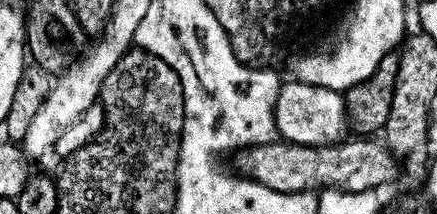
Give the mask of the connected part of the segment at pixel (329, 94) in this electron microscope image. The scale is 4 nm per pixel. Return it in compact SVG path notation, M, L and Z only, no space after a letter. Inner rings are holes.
M284 81L275 101L275 129L282 141L297 146L336 145L344 137L342 134L349 130L343 94L304 82Z

